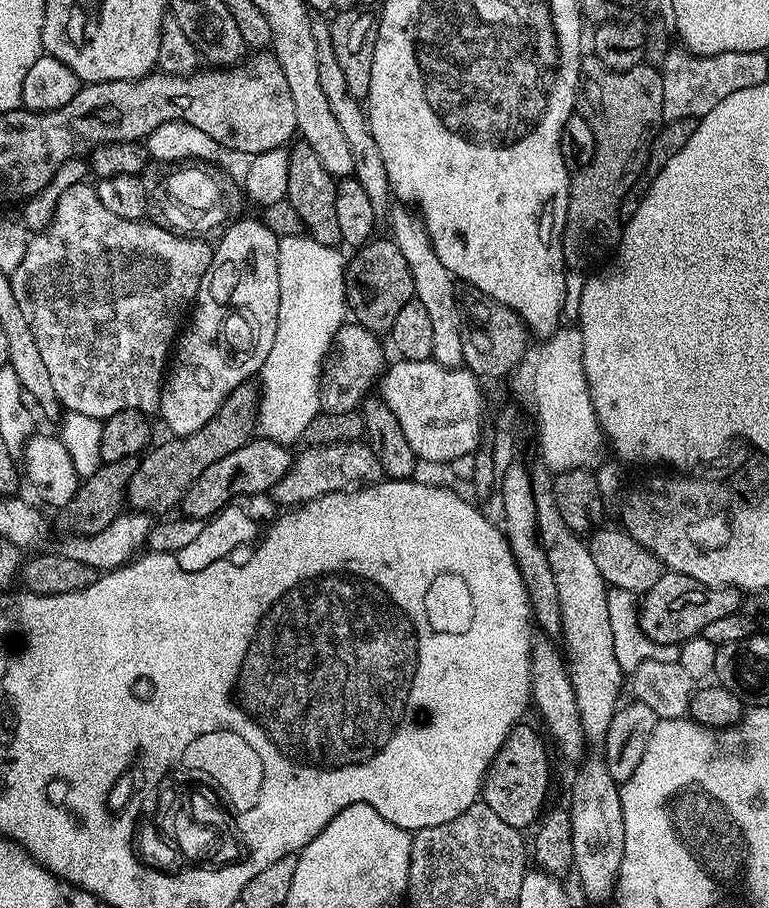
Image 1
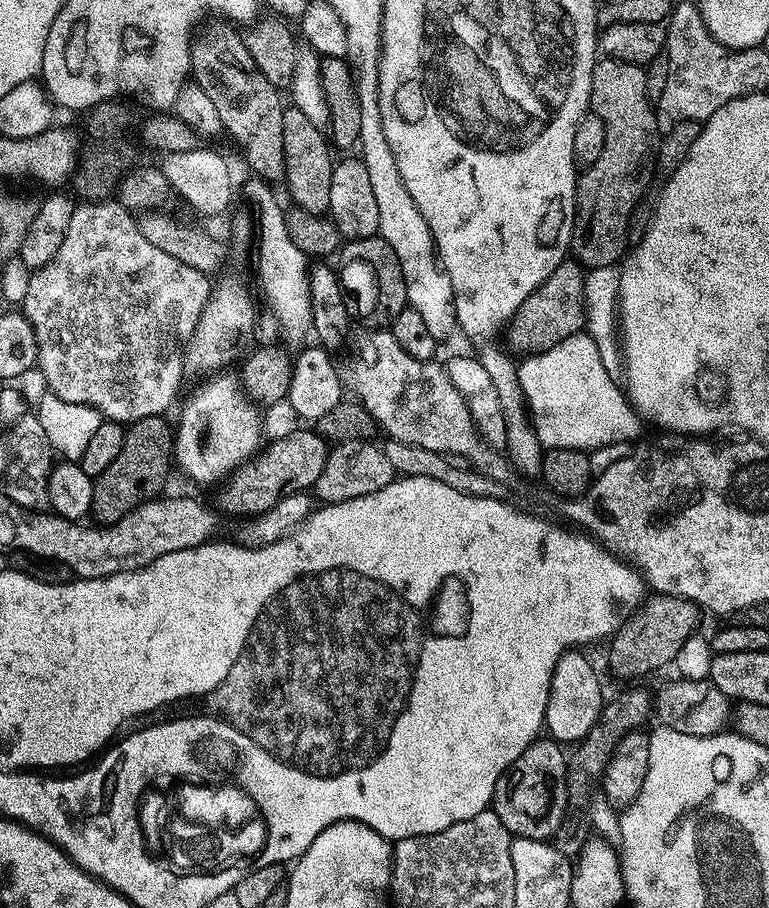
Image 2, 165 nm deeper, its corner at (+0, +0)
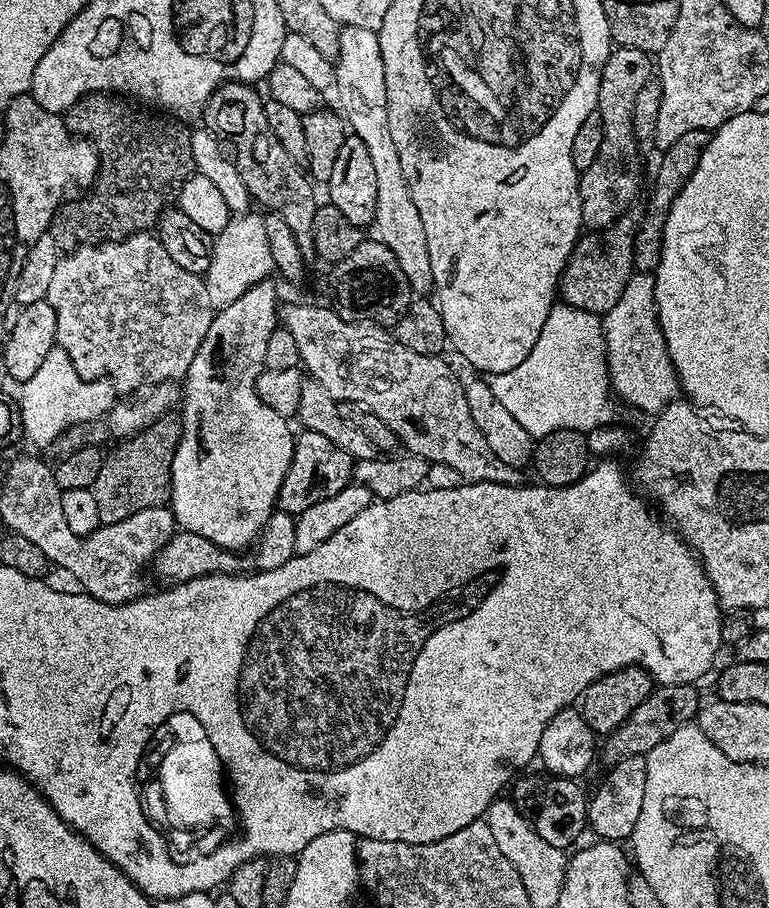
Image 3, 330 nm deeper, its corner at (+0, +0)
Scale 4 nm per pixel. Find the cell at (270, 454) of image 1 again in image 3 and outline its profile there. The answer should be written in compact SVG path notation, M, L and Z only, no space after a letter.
M301 431L295 437L296 449L290 462L290 470L286 470L286 478L282 478L278 508L291 516L301 516L314 502L322 502L322 498L330 498L338 494L346 485L354 480L354 461L342 446L334 446L330 438L317 432Z

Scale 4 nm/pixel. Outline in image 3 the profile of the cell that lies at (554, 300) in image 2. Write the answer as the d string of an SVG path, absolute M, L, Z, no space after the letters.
M633 206L608 228L581 235L560 275L558 296L563 303L597 314L614 310L614 302L622 298L622 290L626 290L626 282L634 271L634 238L640 229L641 215L641 209Z

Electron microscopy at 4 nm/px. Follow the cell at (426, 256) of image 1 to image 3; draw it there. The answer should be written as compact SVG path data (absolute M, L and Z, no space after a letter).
M345 27L340 33L340 54L335 61L336 80L334 92L340 95L343 119L351 135L362 138L374 165L378 181L378 210L374 225L375 235L381 244L398 258L406 282L416 294L433 291L434 274L430 270L430 250L426 246L426 230L414 198L410 198L410 186L406 186L406 174L402 174L402 161L394 146L394 134L388 125L386 110L386 66L382 60L380 37L371 28Z

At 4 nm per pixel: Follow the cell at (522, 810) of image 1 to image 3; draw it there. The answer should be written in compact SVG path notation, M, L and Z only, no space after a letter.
M551 774L539 775L521 775L511 785L510 799L516 805L516 809L530 822L530 826L534 826L538 838L550 842L550 846L558 846L565 850L571 849L573 847L571 844L583 832L586 832L589 797L586 792L584 796L583 790L576 785L579 783L575 779Z

